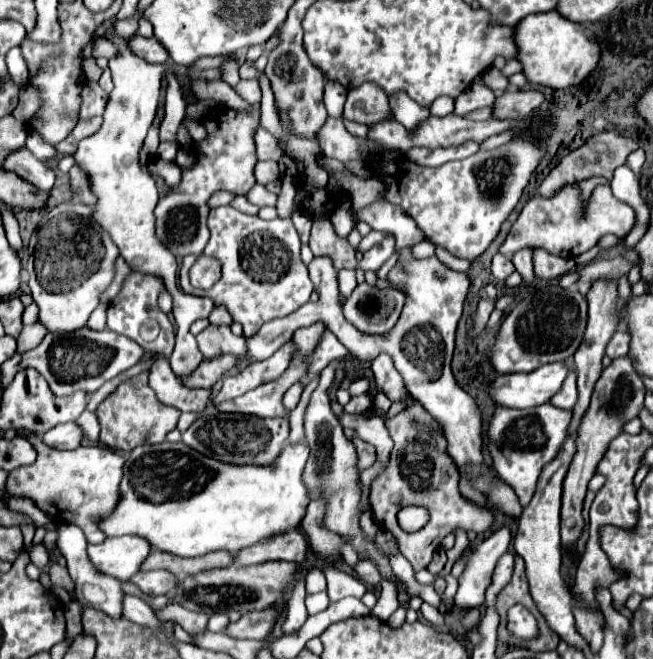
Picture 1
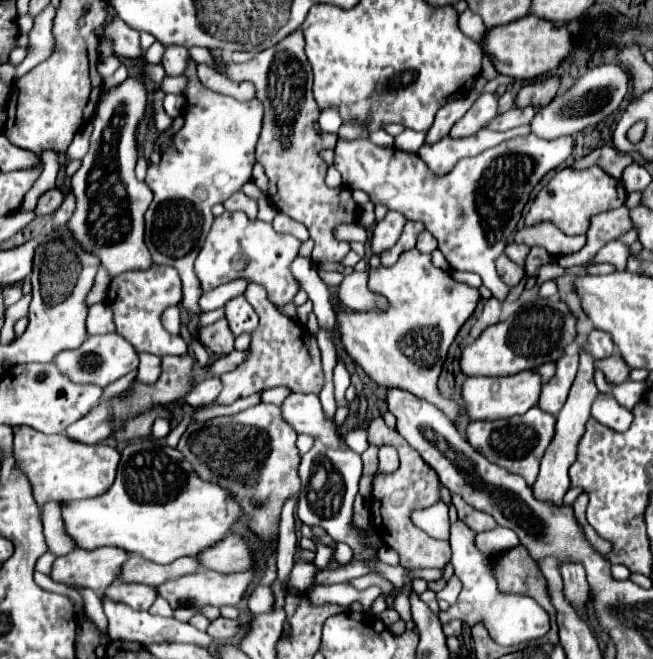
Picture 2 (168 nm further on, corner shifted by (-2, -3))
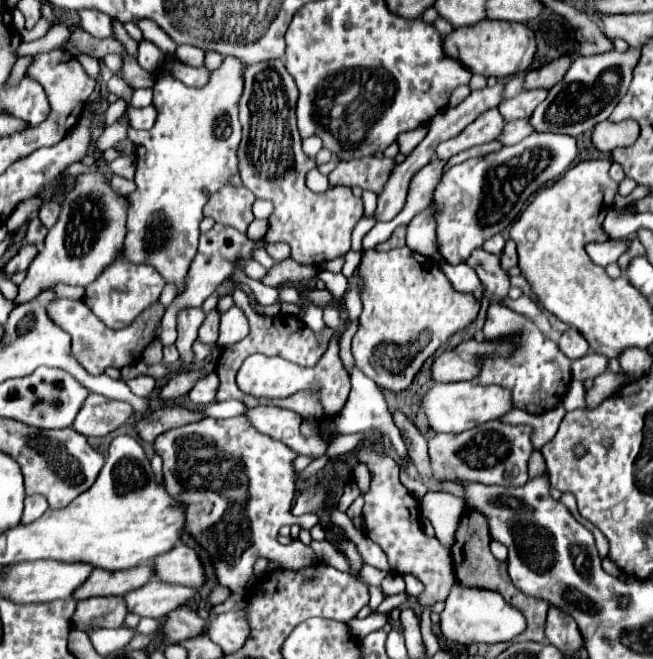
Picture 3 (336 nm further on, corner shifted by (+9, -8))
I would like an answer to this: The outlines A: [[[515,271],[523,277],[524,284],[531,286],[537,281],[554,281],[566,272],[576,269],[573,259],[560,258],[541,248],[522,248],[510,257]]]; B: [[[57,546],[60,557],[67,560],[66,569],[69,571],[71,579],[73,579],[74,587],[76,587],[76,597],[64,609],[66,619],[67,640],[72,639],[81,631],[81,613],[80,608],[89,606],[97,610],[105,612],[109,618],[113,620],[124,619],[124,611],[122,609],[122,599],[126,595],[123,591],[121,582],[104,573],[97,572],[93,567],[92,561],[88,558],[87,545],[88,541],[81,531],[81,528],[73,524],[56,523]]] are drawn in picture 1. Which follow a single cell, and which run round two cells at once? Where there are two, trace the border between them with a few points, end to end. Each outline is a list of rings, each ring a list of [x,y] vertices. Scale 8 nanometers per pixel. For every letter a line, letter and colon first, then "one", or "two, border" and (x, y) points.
A: two, border (533, 249), (531, 259), (536, 279)
B: one

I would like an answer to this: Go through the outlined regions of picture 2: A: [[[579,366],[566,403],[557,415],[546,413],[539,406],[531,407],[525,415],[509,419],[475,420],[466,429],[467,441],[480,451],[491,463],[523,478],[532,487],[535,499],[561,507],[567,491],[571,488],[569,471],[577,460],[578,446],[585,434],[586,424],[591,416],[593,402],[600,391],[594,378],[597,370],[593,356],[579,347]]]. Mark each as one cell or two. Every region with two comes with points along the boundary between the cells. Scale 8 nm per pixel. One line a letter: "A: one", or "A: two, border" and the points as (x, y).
A: two, border (556, 415), (554, 436), (542, 454), (538, 473), (532, 486)

